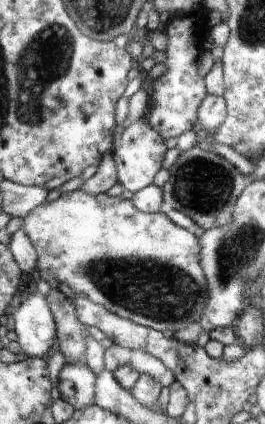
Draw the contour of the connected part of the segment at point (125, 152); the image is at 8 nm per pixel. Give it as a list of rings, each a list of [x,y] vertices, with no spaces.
[[[145,120],[126,122],[120,143],[112,154],[117,171],[117,179],[124,190],[136,193],[154,181],[154,175],[163,168],[163,159],[168,151],[165,139],[160,137]]]

